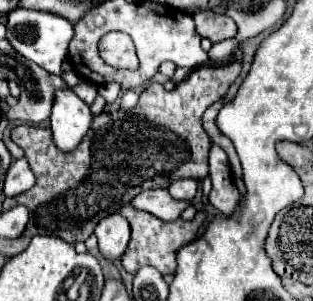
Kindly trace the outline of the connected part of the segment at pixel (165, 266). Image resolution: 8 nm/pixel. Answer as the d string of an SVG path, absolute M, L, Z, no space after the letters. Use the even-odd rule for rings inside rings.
M124 205L124 207L120 209L120 213L128 219L128 223L130 223L130 227L132 227L132 239L130 239L130 245L128 245L128 249L126 249L124 257L122 257L122 267L124 267L128 273L136 275L136 271L138 271L140 267L152 265L152 267L156 267L166 279L170 279L170 277L174 275L174 271L176 271L176 251L178 251L182 245L186 245L188 241L192 241L192 239L196 237L198 229L200 229L200 225L202 225L202 221L204 221L204 215L198 213L192 221L182 221L182 219L178 219L178 221L166 223L166 221L160 221L160 219L156 219L154 215L146 213L146 211L138 211L138 209L130 207L130 205Z

